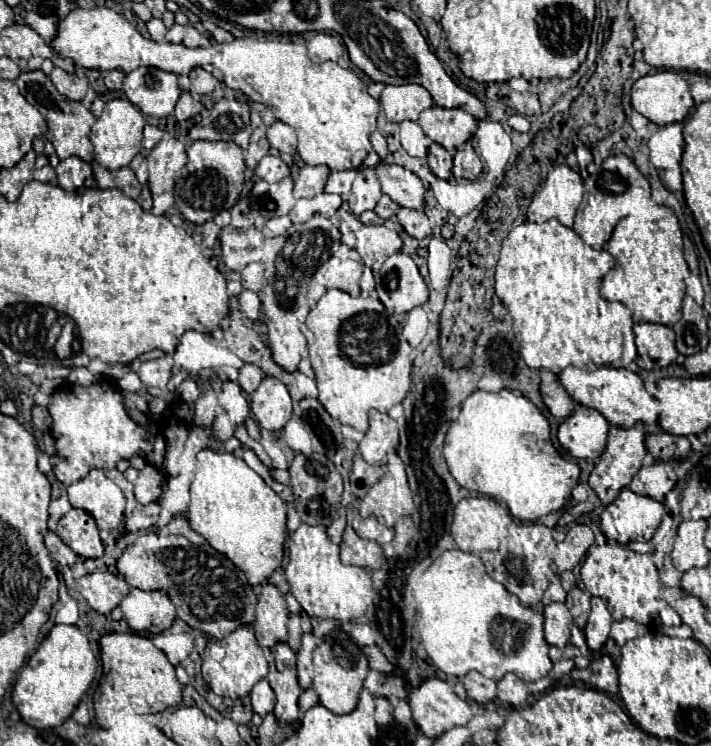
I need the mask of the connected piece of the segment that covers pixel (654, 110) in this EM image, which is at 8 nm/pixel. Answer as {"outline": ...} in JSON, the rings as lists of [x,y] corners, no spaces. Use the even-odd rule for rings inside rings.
{"outline":[[[657,71],[635,81],[631,105],[655,125],[671,125],[687,119],[693,99],[681,75],[675,71]]]}

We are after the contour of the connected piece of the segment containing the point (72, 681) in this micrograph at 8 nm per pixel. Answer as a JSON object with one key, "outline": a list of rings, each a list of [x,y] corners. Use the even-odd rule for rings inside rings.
{"outline":[[[55,625],[15,685],[13,703],[23,721],[35,729],[51,729],[65,723],[89,691],[98,667],[89,639],[77,625]]]}

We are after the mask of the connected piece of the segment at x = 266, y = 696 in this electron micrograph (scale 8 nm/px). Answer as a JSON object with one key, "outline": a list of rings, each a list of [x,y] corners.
{"outline":[[[267,679],[259,681],[253,689],[251,689],[251,707],[259,717],[265,717],[267,713],[273,711],[275,707],[275,693],[269,687]]]}

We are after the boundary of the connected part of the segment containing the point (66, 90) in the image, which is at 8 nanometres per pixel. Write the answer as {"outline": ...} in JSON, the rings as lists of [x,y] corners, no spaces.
{"outline":[[[55,67],[53,73],[51,73],[51,81],[53,81],[55,89],[57,89],[63,97],[67,97],[69,101],[81,101],[81,99],[85,97],[87,89],[89,89],[89,85],[87,85],[87,81],[85,81],[83,77],[67,75],[67,73],[63,73],[63,71],[57,69],[57,67]]]}

